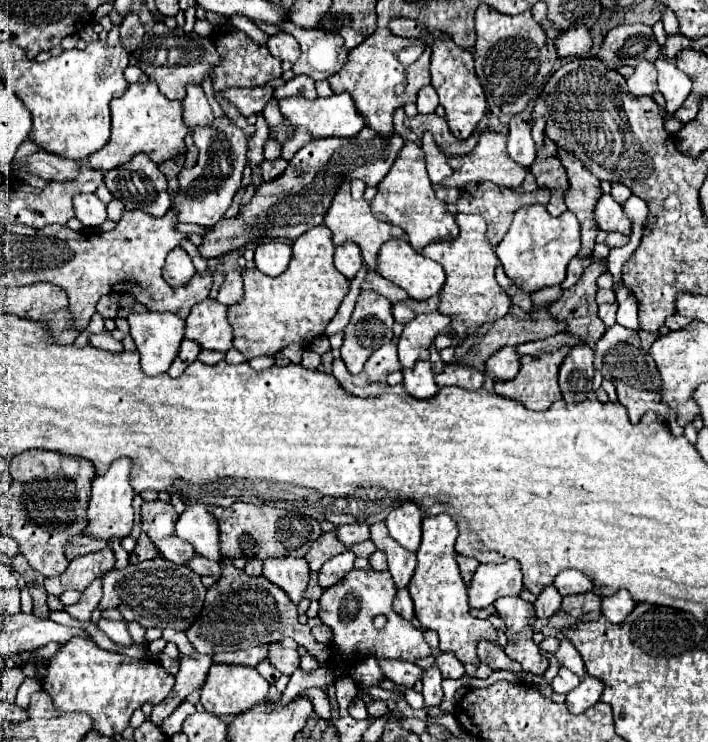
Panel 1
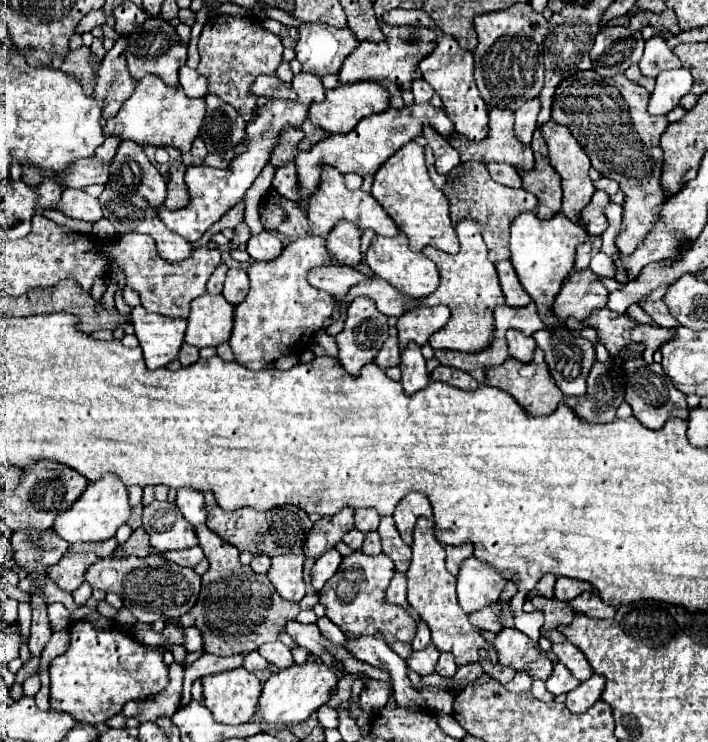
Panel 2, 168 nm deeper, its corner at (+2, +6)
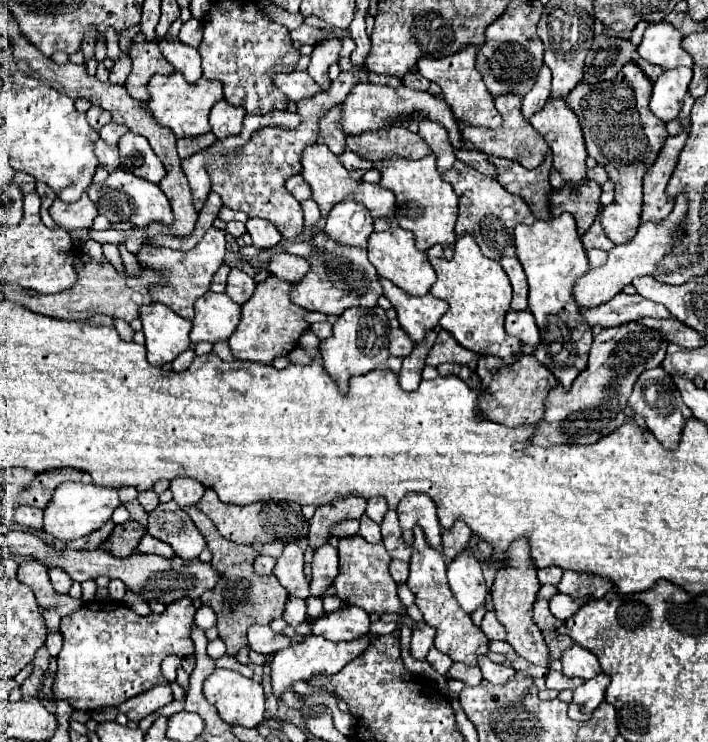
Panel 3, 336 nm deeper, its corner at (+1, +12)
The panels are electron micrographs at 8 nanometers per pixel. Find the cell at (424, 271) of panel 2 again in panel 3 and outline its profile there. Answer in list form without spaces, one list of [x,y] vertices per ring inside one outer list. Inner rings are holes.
[[[394,224],[390,230],[386,232],[372,232],[368,238],[368,258],[374,264],[374,268],[378,270],[378,274],[386,280],[392,280],[392,284],[396,284],[398,288],[402,288],[404,292],[412,294],[412,296],[422,296],[430,292],[430,286],[436,280],[436,272],[428,262],[428,256],[422,254],[416,248],[414,242],[414,234],[410,234],[408,230],[400,228],[398,224]]]

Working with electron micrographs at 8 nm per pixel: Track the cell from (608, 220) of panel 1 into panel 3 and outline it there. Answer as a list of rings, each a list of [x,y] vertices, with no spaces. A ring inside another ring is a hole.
[[[592,180],[582,182],[582,188],[574,188],[574,192],[570,184],[566,184],[550,194],[550,214],[558,218],[562,212],[570,212],[576,218],[578,234],[582,236],[600,210],[600,192],[602,188]]]

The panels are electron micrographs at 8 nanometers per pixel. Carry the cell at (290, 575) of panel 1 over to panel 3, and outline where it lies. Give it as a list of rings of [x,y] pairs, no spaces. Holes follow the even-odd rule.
[[[286,544],[282,556],[278,558],[278,564],[274,568],[274,576],[278,582],[288,590],[290,596],[308,598],[308,582],[304,576],[304,556],[298,544]]]

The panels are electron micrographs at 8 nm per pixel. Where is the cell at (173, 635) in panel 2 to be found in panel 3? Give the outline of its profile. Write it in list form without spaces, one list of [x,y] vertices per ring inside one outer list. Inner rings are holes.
[[[176,600],[162,614],[140,616],[122,602],[90,602],[74,614],[62,618],[60,634],[64,646],[58,654],[58,674],[54,682],[56,698],[68,700],[76,710],[94,712],[118,706],[154,686],[166,684],[160,664],[166,656],[194,654],[190,626],[196,608],[192,600]]]

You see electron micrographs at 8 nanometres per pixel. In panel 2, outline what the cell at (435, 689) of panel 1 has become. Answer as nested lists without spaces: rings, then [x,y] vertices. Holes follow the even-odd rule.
[[[429,644],[425,650],[413,652],[407,658],[407,664],[417,674],[433,674],[435,672],[435,666],[437,666],[437,660],[439,660],[439,650],[433,644]]]

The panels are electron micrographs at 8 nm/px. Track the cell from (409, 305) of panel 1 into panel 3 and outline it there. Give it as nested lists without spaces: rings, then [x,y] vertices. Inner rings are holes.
[[[316,232],[312,236],[312,246],[318,252],[306,256],[306,260],[310,260],[310,272],[290,288],[290,298],[294,304],[300,304],[300,308],[310,312],[322,312],[326,316],[340,316],[346,308],[352,306],[376,306],[382,294],[382,286],[378,272],[368,262],[366,250],[342,246],[330,240],[324,232]]]

